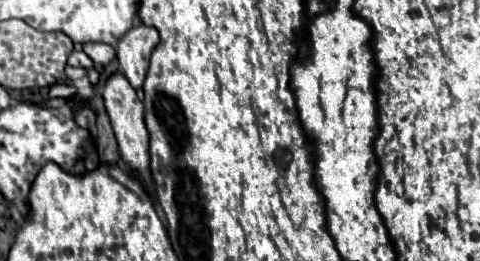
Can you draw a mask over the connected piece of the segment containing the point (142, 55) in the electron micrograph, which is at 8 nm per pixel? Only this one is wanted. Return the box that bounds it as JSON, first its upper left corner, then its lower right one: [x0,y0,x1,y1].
[118,24,158,90]

